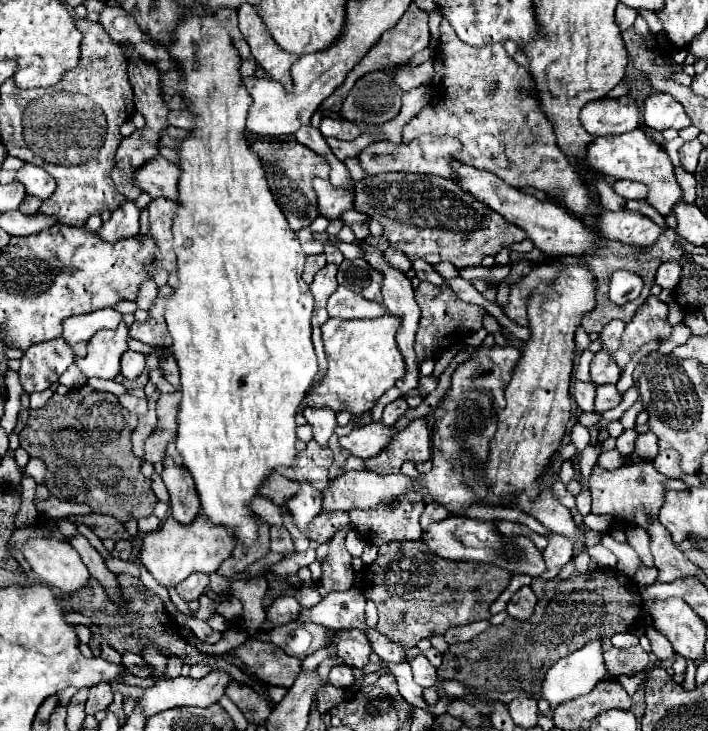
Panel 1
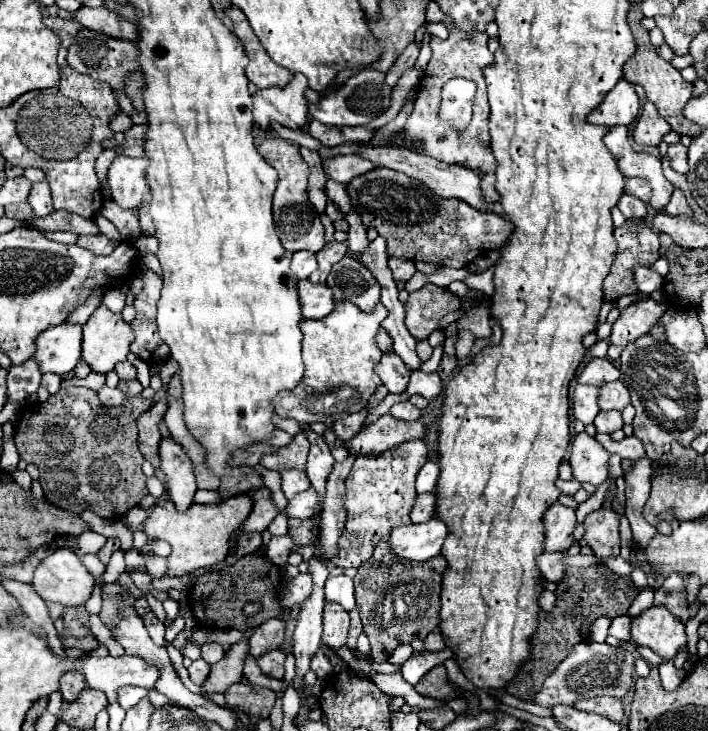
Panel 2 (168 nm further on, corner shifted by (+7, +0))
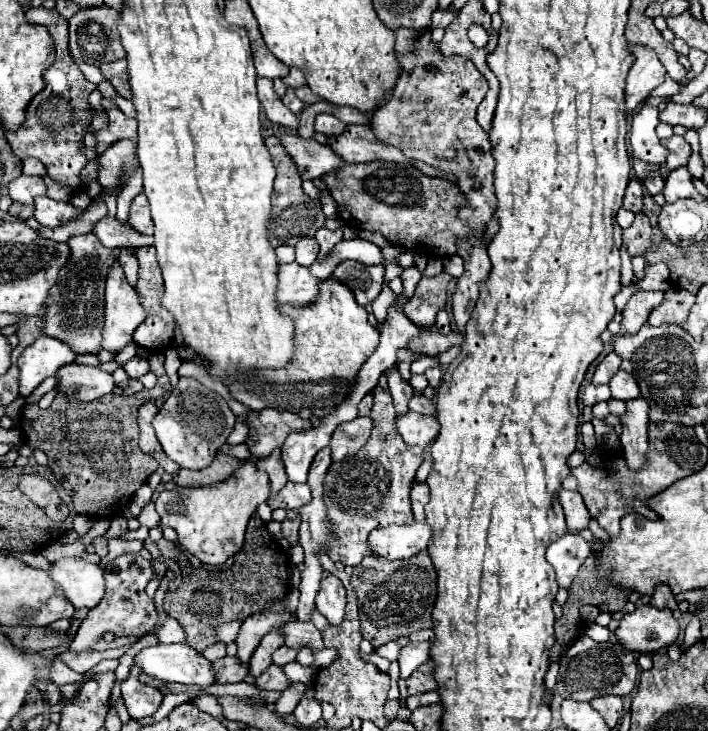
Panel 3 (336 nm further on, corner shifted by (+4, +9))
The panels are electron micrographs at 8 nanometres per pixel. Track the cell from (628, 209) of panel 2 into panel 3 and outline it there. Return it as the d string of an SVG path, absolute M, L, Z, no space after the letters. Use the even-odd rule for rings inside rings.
M632 178L626 188L626 194L624 194L624 208L632 210L632 212L640 212L642 210L642 196L644 196L642 182Z

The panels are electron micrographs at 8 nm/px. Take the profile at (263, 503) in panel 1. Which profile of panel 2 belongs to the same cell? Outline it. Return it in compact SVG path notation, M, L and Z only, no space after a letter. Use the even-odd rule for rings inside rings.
M198 489L194 495L195 503L216 503L222 501L223 498L215 490L200 490Z

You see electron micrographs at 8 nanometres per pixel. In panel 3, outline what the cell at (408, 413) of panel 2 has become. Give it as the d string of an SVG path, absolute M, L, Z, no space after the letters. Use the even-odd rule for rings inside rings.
M414 396L410 402L408 402L408 408L412 412L418 412L418 414L434 414L436 412L436 406L432 400L428 400L426 396Z

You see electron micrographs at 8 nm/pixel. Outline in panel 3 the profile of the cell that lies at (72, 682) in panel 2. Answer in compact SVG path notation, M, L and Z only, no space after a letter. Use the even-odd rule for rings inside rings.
M124 554L124 556L118 556L116 560L108 562L106 568L104 568L106 594L104 594L102 602L86 614L86 618L80 624L74 640L70 642L70 650L72 652L92 650L92 646L106 632L114 632L116 636L136 636L136 638L152 632L158 614L156 614L154 602L144 592L144 586L152 578L154 578L152 564L148 560L144 560L140 554Z

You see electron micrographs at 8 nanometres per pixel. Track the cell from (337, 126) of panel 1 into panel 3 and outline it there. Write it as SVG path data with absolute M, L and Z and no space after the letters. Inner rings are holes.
M318 114L314 130L320 134L326 134L326 136L338 136L346 130L346 124L332 114Z

